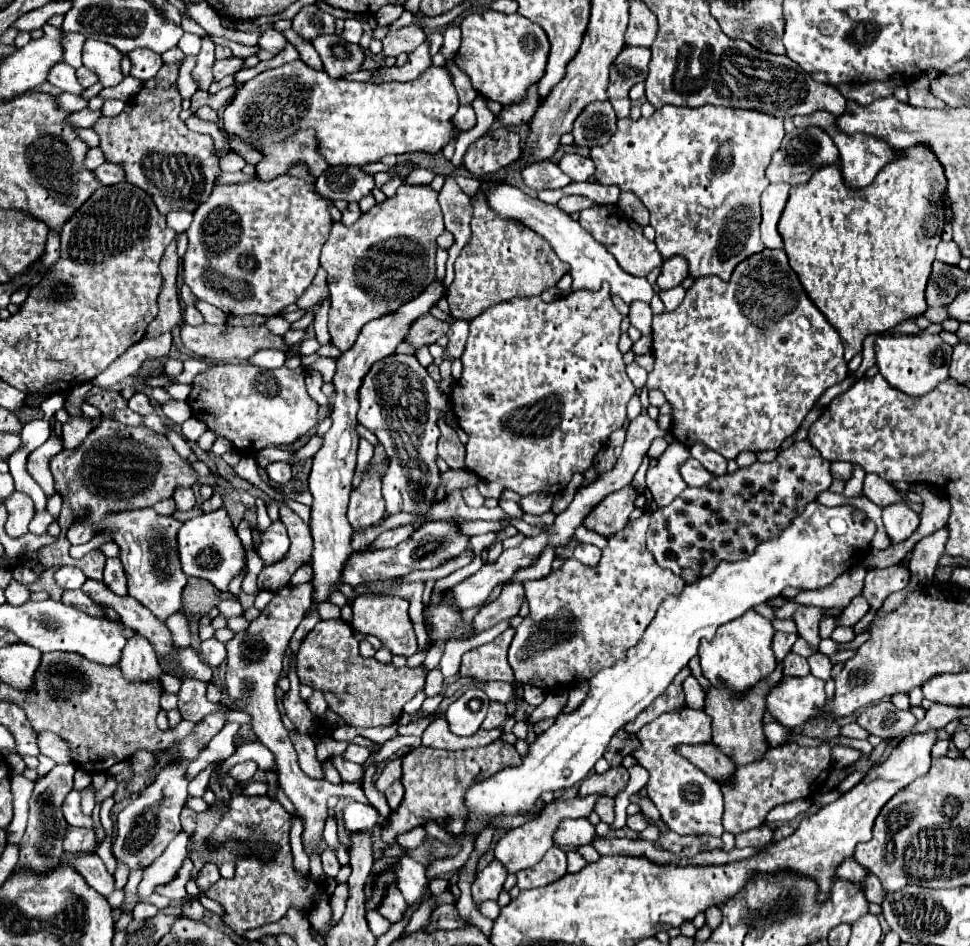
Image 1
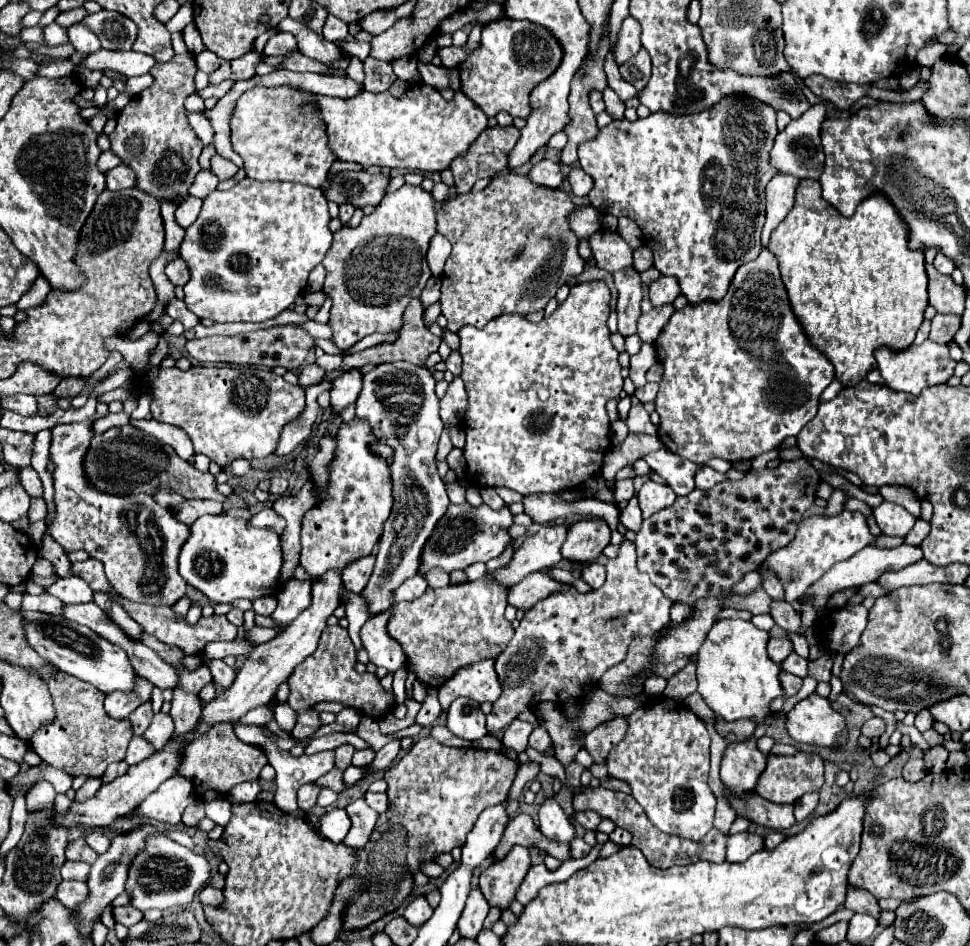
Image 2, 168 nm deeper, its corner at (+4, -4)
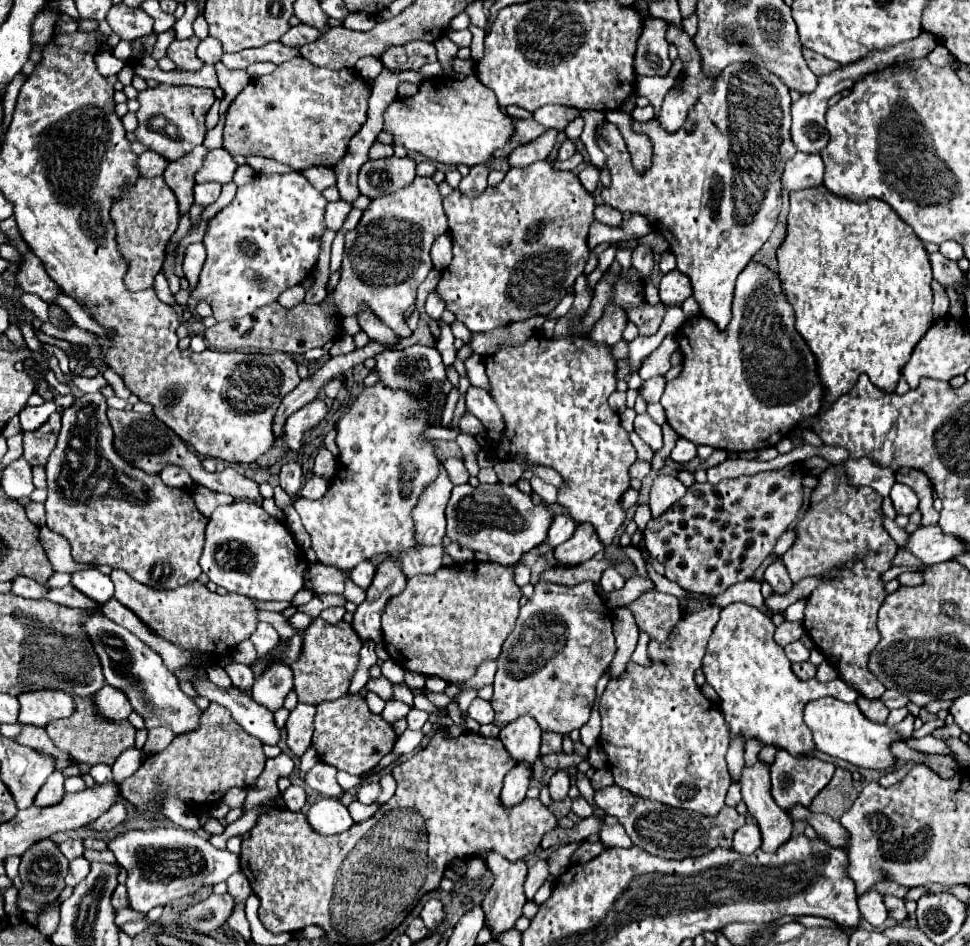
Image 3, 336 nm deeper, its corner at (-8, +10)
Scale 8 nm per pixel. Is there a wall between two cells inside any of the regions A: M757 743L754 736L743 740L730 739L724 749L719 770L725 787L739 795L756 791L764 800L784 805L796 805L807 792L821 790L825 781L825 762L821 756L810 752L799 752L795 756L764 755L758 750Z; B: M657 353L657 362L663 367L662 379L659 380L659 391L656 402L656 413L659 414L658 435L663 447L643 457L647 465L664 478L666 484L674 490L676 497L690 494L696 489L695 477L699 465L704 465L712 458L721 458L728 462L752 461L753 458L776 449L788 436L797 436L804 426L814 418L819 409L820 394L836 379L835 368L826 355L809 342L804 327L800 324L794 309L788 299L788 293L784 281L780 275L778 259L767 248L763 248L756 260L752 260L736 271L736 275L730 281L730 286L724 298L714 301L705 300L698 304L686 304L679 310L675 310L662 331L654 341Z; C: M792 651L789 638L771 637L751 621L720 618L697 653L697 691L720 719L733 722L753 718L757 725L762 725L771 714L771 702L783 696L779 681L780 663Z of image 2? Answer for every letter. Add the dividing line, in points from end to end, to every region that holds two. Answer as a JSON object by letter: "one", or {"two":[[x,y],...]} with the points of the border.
{"A":{"two":[[767,755],[766,765],[757,777],[754,786],[755,790]]},"B":{"two":[[663,447],[681,457],[698,465]]},"C":{"two":[[770,636],[766,642],[766,653],[779,664]]}}

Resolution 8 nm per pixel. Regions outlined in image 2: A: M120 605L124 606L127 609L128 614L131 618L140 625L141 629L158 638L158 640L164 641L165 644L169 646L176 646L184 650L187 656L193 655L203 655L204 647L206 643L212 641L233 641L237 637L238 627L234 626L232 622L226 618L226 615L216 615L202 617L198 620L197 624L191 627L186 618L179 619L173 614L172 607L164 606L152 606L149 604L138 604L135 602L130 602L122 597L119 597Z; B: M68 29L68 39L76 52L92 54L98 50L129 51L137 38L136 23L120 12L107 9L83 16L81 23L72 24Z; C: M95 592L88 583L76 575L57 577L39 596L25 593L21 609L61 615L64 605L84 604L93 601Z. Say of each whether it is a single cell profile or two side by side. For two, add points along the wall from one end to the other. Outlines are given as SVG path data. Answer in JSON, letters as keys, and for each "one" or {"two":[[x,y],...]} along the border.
{"A":"one","B":{"two":[[80,23],[83,23],[97,37],[102,48]]},"C":{"two":[[46,591],[55,595],[65,604]]}}

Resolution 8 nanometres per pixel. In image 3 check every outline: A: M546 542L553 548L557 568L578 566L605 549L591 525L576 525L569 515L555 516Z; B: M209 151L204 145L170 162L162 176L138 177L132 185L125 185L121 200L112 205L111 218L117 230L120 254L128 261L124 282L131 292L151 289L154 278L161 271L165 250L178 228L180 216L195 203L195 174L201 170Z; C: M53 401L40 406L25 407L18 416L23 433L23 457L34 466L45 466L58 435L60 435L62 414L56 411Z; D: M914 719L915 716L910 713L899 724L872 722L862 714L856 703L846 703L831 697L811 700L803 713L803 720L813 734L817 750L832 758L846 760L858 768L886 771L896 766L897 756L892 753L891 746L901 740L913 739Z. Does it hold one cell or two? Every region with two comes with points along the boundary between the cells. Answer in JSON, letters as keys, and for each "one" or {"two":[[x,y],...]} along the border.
{"A":{"two":[[577,525],[570,537],[553,548]]},"B":{"two":[[162,175],[164,183],[177,200],[181,214]]},"C":{"two":[[55,411],[40,427],[32,431],[22,432]]},"D":"one"}

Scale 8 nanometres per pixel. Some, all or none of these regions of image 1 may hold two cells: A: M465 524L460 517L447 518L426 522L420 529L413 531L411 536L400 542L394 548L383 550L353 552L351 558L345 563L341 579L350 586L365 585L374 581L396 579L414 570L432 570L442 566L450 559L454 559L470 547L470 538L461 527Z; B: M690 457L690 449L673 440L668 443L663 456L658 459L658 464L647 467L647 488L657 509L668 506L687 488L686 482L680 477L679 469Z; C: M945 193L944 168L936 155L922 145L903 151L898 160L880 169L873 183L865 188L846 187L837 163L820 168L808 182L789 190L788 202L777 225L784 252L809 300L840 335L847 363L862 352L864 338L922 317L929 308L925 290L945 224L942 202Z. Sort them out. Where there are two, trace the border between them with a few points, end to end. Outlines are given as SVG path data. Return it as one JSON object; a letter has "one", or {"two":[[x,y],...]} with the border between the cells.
{"A":"one","B":"one","C":"one"}

